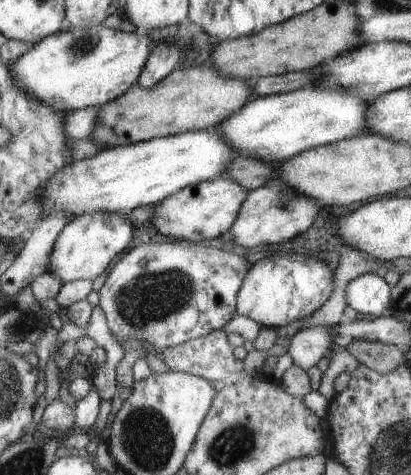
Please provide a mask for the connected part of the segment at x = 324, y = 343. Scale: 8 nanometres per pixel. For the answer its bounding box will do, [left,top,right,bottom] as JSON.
[286,325,332,371]

